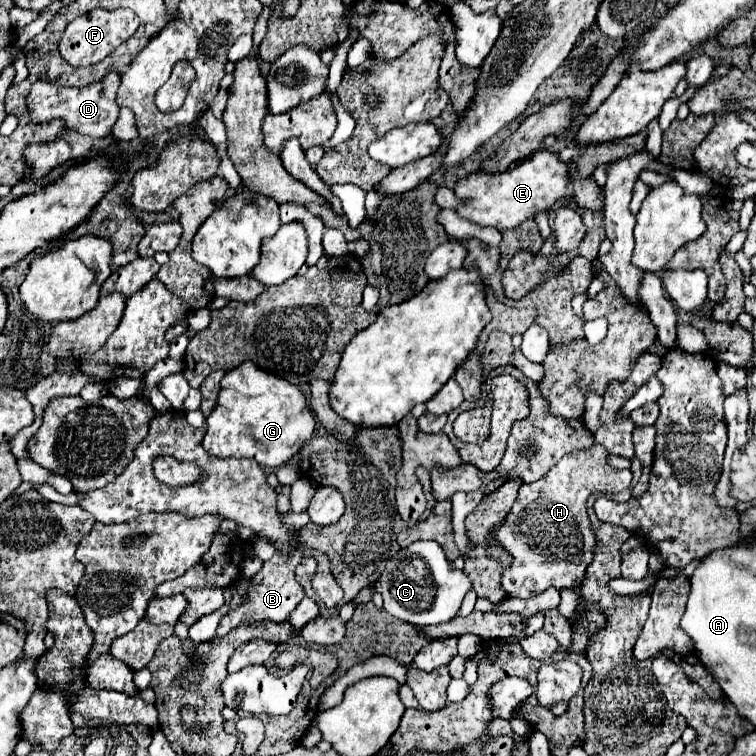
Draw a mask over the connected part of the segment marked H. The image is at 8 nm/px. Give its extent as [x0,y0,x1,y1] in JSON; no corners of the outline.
[490,445,630,597]

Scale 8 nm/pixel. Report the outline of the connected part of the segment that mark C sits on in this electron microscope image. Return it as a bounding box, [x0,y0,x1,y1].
[374,541,472,627]

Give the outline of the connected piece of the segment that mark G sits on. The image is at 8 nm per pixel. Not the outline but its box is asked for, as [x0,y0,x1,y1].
[202,361,316,469]

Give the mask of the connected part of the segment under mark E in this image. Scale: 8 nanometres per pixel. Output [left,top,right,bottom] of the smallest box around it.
[454,151,604,231]

